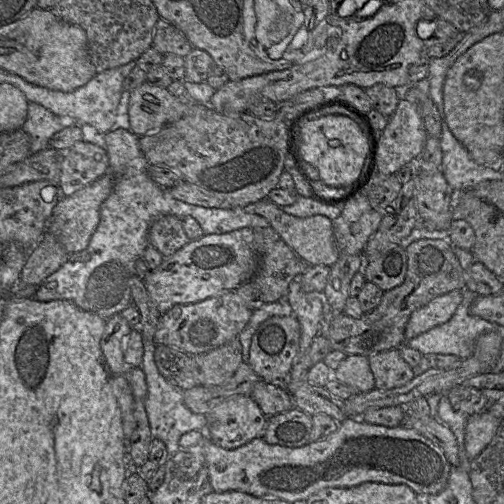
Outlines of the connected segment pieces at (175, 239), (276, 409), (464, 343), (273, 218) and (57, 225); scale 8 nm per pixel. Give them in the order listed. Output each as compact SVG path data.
M165 215L153 222L148 232L149 245L155 247L163 257L173 255L190 240L187 237L181 218Z
M260 380L254 385L250 396L267 417L287 412L295 407L292 396L280 384Z
M465 288L463 301L449 321L405 341L405 344L422 355L450 354L460 359L473 356L477 338L499 327L470 313L470 306L477 296L476 293Z
M268 198L248 204L244 210L266 218L283 241L308 265L325 265L331 267L340 257L336 245L332 220L324 215L313 215L306 218L287 214Z
M107 173L76 193L63 197L55 206L47 226L47 231L64 246L70 255L88 247L91 236L99 224L100 207L110 195L112 188L113 177L110 173Z

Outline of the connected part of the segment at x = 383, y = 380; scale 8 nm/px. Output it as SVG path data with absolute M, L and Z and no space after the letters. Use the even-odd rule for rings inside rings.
M399 348L386 350L368 357L378 390L401 387L415 377L415 371L402 358Z

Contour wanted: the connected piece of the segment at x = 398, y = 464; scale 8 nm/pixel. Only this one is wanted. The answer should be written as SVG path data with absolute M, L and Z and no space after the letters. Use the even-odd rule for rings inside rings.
M347 417L340 423L336 432L320 441L296 448L268 444L263 437L257 437L236 449L224 449L206 437L205 430L192 430L183 434L179 446L181 449L195 446L202 449L214 492L239 491L259 498L279 499L288 503L304 503L322 489L348 488L366 482L405 484L418 496L436 494L446 487L451 470L451 465L442 449L417 430L408 425L386 427L369 424L362 421L361 417Z

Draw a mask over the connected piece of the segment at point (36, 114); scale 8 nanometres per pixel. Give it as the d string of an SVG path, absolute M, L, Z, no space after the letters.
M29 102L27 118L21 129L30 137L31 154L48 148L51 137L65 127L65 122L40 104Z

